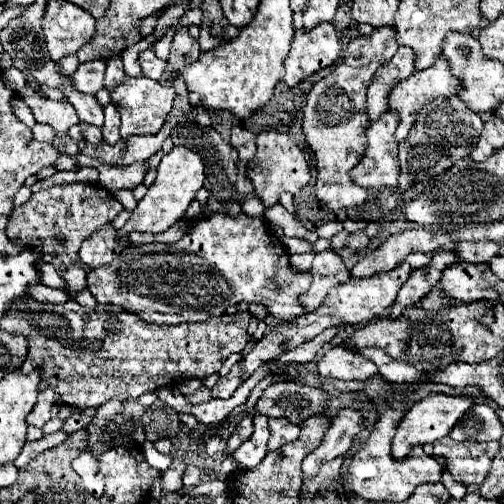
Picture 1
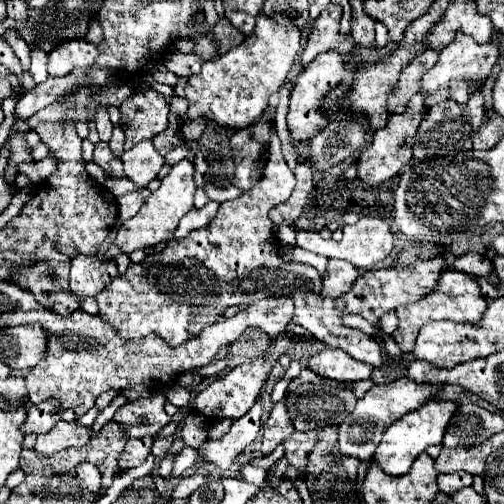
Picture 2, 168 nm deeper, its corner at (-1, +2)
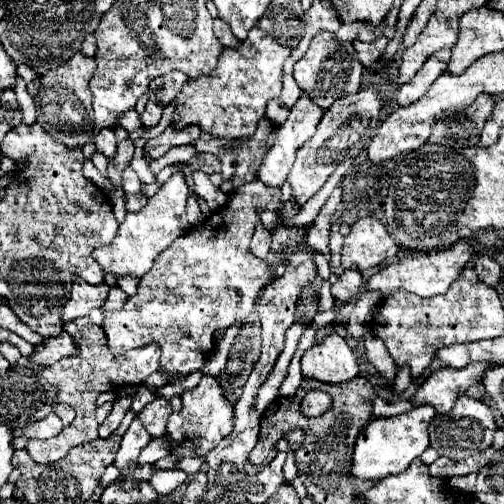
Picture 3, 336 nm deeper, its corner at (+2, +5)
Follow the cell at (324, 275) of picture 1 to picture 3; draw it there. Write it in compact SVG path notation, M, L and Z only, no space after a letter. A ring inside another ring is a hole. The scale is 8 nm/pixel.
M344 270L344 274L338 276L338 280L332 284L332 296L342 302L350 302L362 292L362 288L364 276L358 270Z

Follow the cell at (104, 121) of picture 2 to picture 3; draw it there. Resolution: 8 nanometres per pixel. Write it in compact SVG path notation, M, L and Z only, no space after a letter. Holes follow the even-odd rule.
M100 130L100 132L96 134L96 148L98 148L98 152L102 152L108 160L114 158L114 154L116 154L116 136L114 136L114 132L112 132L112 130Z

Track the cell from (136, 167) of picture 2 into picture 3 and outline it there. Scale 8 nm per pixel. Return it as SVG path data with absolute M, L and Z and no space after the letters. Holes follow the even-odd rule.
M186 144L186 146L178 146L178 148L172 148L172 150L168 150L162 158L158 158L158 160L148 160L148 164L150 164L150 168L158 174L162 168L166 168L166 166L170 166L170 164L176 164L176 162L190 162L190 158L196 154L196 150L194 150L194 146L192 144Z

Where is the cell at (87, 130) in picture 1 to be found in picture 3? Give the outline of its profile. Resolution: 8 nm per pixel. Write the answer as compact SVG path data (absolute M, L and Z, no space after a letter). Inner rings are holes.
M128 166L126 172L122 172L122 182L124 182L124 190L128 194L140 194L142 192L142 182L138 180L136 172Z

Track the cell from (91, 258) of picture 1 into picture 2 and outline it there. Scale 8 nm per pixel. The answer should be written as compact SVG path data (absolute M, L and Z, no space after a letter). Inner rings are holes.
M77 255L71 261L71 291L79 297L97 295L117 275L117 263L99 261L97 255Z

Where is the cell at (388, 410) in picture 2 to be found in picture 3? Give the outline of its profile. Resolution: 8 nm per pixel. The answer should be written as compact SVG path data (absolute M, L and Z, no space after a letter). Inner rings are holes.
M474 362L464 368L440 368L432 372L426 382L416 390L416 396L412 398L414 406L430 404L440 414L448 414L456 400L474 384L482 382L482 376L488 368L494 368L496 364L488 362Z

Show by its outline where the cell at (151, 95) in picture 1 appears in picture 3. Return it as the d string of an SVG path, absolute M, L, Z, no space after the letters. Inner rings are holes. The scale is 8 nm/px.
M146 104L146 110L144 110L144 114L142 114L142 122L144 122L144 126L146 128L152 128L152 126L156 126L158 122L160 122L160 118L162 118L163 106L158 106L158 104Z

